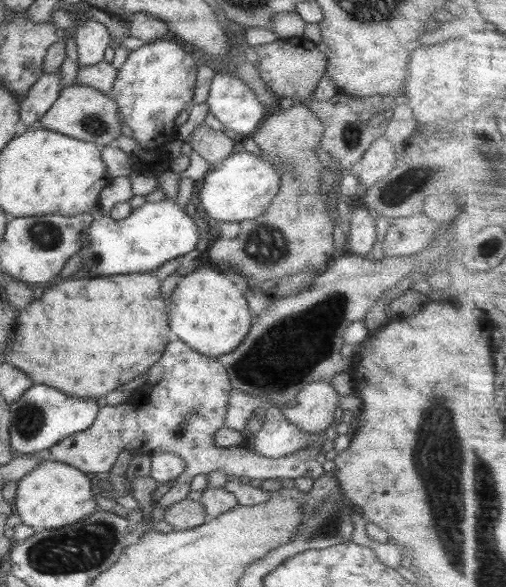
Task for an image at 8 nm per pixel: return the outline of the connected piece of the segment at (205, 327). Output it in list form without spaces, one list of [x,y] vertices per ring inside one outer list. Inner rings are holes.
[[[208,262],[179,279],[167,305],[170,330],[200,354],[217,358],[232,352],[253,324],[248,302],[242,292],[225,273],[219,272],[216,266]]]

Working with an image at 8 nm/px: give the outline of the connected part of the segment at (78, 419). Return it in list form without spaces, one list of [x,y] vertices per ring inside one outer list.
[[[32,386],[23,391],[20,400],[15,400],[10,405],[10,444],[18,455],[30,456],[44,448],[50,448],[76,432],[85,431],[92,426],[99,414],[99,407],[95,399],[76,398],[75,395],[67,395],[58,392],[48,386]]]

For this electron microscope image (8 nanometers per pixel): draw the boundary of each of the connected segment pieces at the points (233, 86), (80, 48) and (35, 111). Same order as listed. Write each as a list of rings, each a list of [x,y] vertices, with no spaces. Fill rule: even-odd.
[[[217,69],[205,102],[220,123],[234,130],[239,140],[251,136],[262,123],[264,104],[240,78]]]
[[[89,14],[82,15],[80,23],[72,30],[80,67],[98,64],[104,60],[106,48],[115,44],[106,26],[96,19],[90,20],[89,17]]]
[[[61,69],[43,75],[32,84],[32,88],[20,99],[19,117],[26,127],[36,126],[46,111],[54,104],[63,89]]]

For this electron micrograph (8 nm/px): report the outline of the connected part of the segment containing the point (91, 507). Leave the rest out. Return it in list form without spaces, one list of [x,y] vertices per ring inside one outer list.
[[[43,460],[42,464],[17,481],[16,498],[12,504],[14,512],[35,532],[76,524],[96,511],[97,504],[90,479],[91,475],[78,468],[54,460]]]

